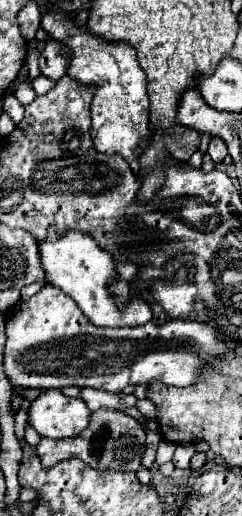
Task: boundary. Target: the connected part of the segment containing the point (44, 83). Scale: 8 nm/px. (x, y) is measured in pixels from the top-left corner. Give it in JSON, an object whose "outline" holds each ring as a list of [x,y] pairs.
{"outline":[[[42,75],[38,79],[28,79],[28,83],[34,87],[36,95],[46,95],[46,91],[54,89],[54,81],[50,81],[50,79],[42,77]]]}

